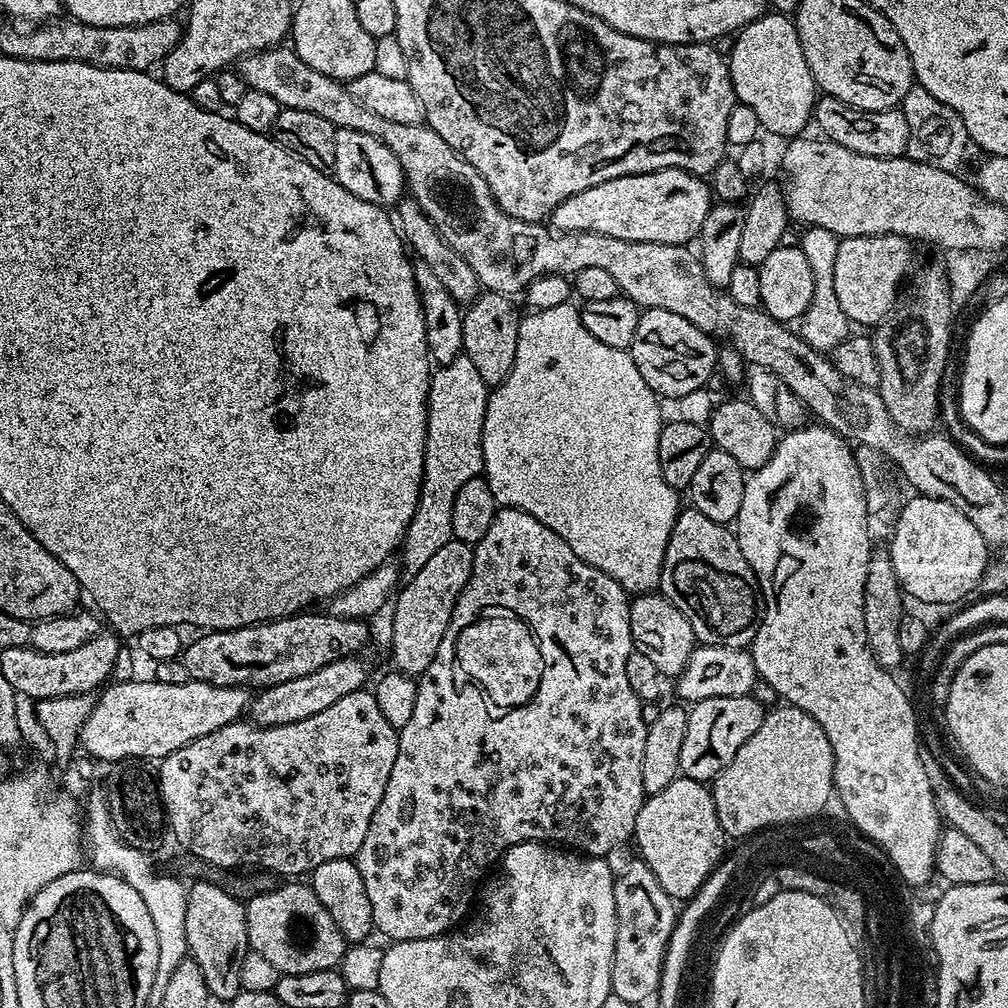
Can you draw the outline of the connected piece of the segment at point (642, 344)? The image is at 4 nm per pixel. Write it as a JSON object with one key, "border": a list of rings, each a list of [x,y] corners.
{"border":[[[645,308],[638,318],[638,330],[632,339],[632,361],[638,366],[638,374],[651,386],[657,397],[688,396],[696,392],[718,368],[718,348],[713,337],[698,326],[686,322],[682,314],[670,314],[670,310]]]}

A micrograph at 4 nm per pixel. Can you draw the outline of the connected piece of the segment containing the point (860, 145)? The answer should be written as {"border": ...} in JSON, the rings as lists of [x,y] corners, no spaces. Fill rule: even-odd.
{"border":[[[821,95],[814,109],[814,124],[821,128],[827,139],[846,146],[846,150],[854,150],[858,154],[866,154],[874,158],[890,158],[904,156],[908,150],[910,126],[906,126],[906,118],[900,108],[890,110],[858,110],[846,102],[838,102],[838,98]]]}

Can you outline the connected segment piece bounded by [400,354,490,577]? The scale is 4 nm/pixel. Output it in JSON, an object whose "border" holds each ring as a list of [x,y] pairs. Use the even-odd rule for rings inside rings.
{"border":[[[466,355],[439,365],[430,375],[427,400],[426,444],[423,452],[423,482],[415,514],[400,548],[403,573],[413,576],[446,542],[452,540],[454,498],[458,490],[484,471],[481,438],[490,390]]]}

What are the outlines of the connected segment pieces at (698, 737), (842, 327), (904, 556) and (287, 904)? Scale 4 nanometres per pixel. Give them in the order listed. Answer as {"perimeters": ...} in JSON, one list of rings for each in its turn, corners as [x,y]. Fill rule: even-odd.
{"perimeters":[[[[755,695],[738,698],[706,698],[691,705],[686,726],[686,738],[682,738],[680,755],[681,773],[689,780],[711,782],[742,750],[742,742],[750,738],[762,726],[766,708],[756,701]]],[[[807,227],[803,232],[805,233],[799,237],[798,247],[802,254],[806,254],[810,275],[814,278],[814,294],[810,298],[810,306],[806,306],[798,321],[798,334],[815,352],[828,354],[850,336],[848,315],[842,310],[842,305],[838,303],[838,293],[834,291],[834,261],[838,258],[841,237],[835,236],[825,227]]],[[[919,494],[911,498],[913,500],[901,510],[896,529],[892,532],[890,555],[894,574],[901,589],[909,597],[912,595],[914,599],[921,600],[921,605],[959,605],[959,600],[970,595],[979,586],[980,580],[982,584],[985,579],[990,568],[990,545],[982,538],[982,534],[978,534],[974,522],[958,514],[950,502]]],[[[304,882],[281,883],[270,892],[252,897],[246,904],[248,947],[266,957],[281,976],[339,969],[346,947],[342,930],[338,930],[334,918],[326,914],[326,906],[318,902],[314,890],[307,883],[300,883]]]]}

